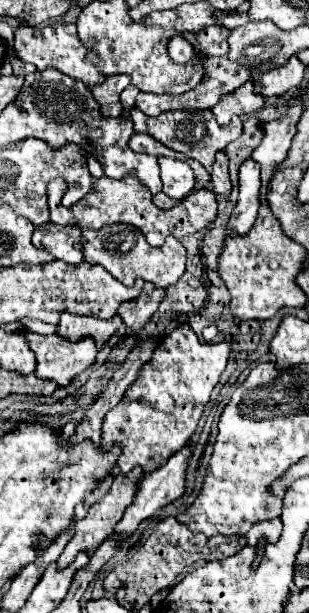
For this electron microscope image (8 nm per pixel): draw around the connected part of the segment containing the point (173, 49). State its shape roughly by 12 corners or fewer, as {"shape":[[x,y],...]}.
{"shape":[[174,36],[168,54],[174,62],[186,64],[194,58],[194,48]]}

